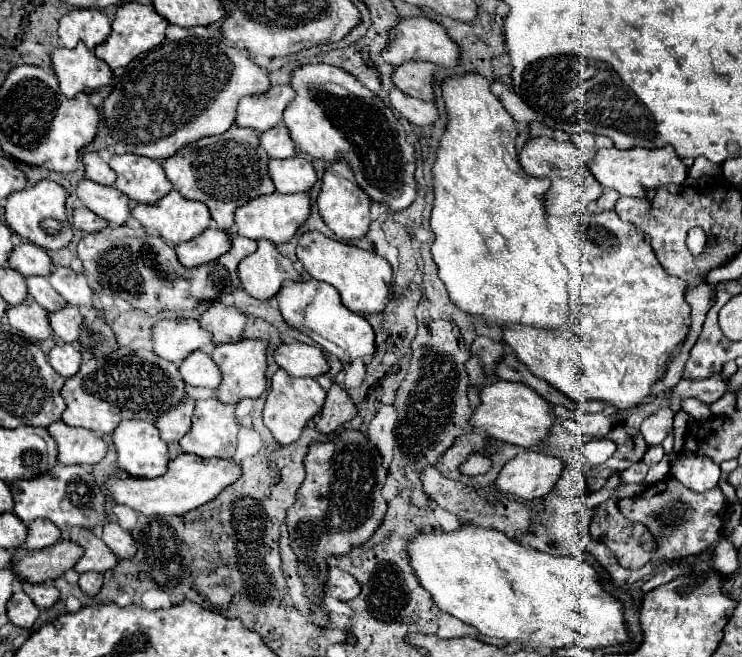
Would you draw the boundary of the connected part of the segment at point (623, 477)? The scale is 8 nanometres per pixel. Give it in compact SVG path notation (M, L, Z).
M642 462L632 464L628 470L624 470L620 474L620 486L622 484L642 484L646 478L646 472L648 472L648 468Z

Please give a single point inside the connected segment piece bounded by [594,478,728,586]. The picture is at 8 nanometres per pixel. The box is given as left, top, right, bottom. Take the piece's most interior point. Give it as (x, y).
(685, 523)

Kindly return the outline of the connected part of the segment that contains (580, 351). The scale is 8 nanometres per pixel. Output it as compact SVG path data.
M614 210L578 216L578 242L576 252L570 252L572 258L578 258L582 274L578 314L572 314L568 326L562 326L560 330L536 330L536 326L524 324L504 326L502 338L534 376L546 380L562 394L576 402L604 400L610 402L618 414L626 414L626 410L638 406L650 394L650 386L662 376L670 352L688 334L690 308L684 300L686 282L668 274L660 262L656 262L648 238L644 238L632 222L620 220Z

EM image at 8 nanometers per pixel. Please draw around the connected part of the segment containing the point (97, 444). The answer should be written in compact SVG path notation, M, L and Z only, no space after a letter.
M54 422L48 432L58 444L58 464L98 464L106 454L102 436L92 430Z

